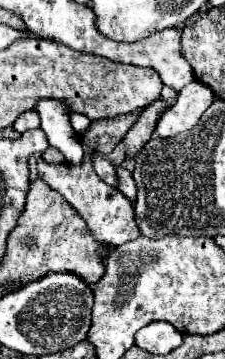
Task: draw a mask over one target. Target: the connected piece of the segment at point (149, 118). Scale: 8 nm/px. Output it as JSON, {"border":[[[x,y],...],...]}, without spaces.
{"border":[[[157,100],[157,102],[153,102],[151,106],[147,106],[141,112],[139,120],[131,126],[131,130],[121,140],[121,144],[125,148],[125,158],[135,158],[135,154],[151,140],[153,130],[155,130],[155,124],[157,124],[159,114],[161,114],[163,108],[165,108],[165,102],[163,100]]]}

